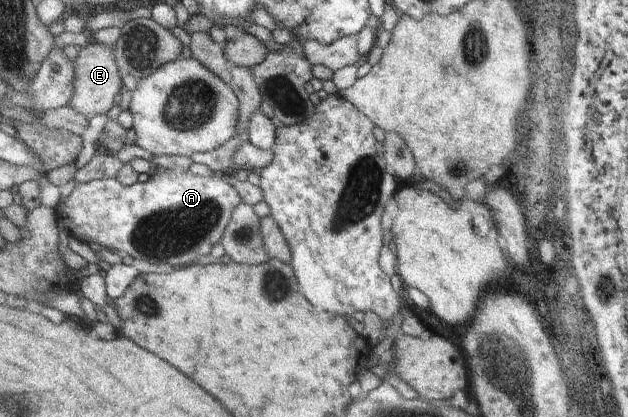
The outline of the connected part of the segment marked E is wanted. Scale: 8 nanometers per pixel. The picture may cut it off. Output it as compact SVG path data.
M94 41L81 49L79 57L75 59L78 79L75 82L74 98L69 106L73 106L79 113L87 116L90 120L96 115L105 115L115 107L117 95L125 87L121 67L116 56L116 44L107 45Z

